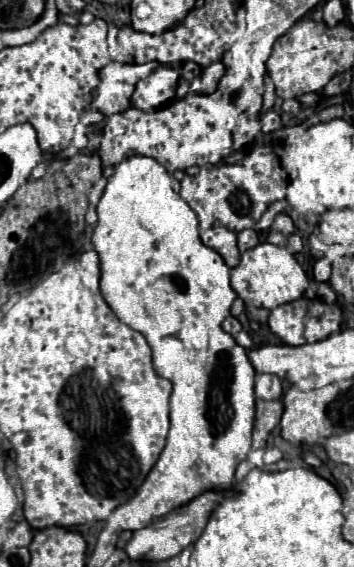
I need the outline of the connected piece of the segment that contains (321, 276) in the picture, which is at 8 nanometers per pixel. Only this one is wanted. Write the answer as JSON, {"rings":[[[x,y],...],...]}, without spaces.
{"rings":[[[322,258],[322,260],[318,260],[316,262],[316,266],[314,266],[314,280],[316,282],[328,282],[328,278],[330,278],[330,260],[328,258]]]}

